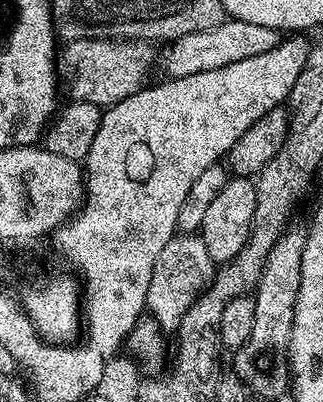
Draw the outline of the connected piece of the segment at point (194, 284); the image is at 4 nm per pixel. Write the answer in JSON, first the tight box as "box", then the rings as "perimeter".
{"box":[146,234,217,330],"perimeter":[[[177,234],[170,242],[166,242],[166,246],[162,246],[162,254],[158,254],[154,274],[150,278],[146,305],[161,329],[175,330],[180,325],[186,310],[190,310],[192,303],[216,277],[217,267],[210,258],[210,250],[206,250],[204,237],[199,234]]]}

